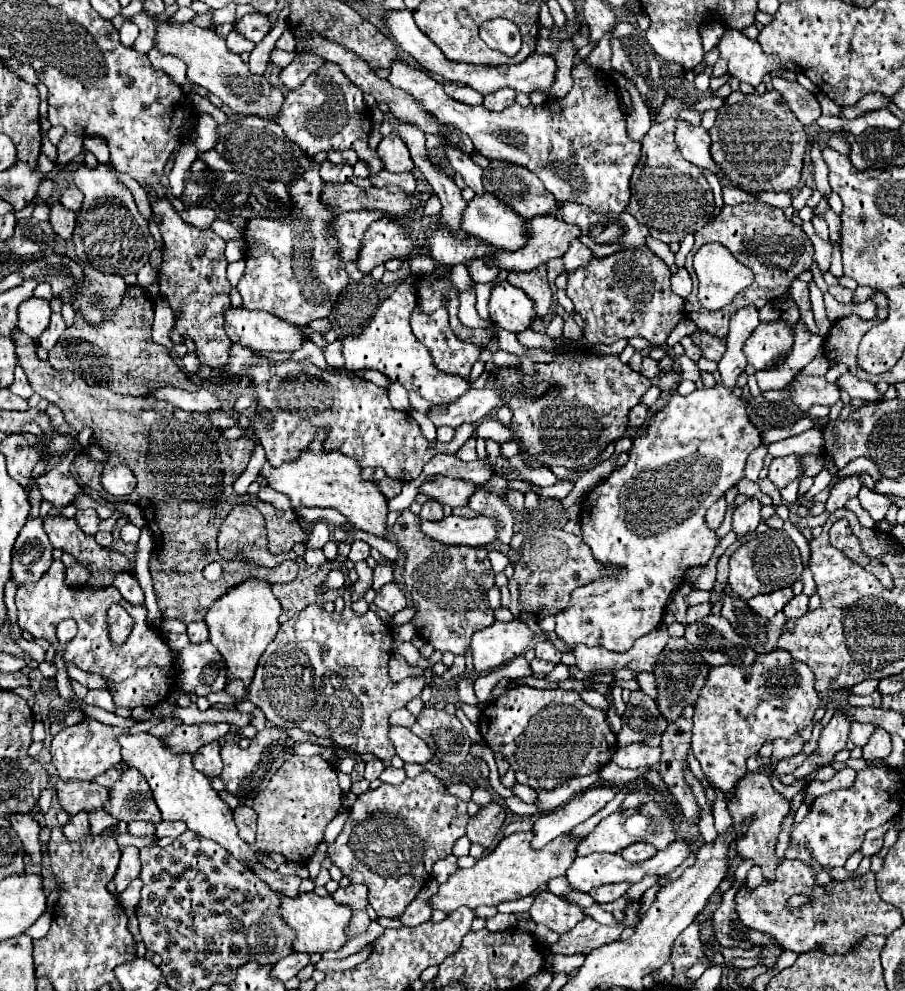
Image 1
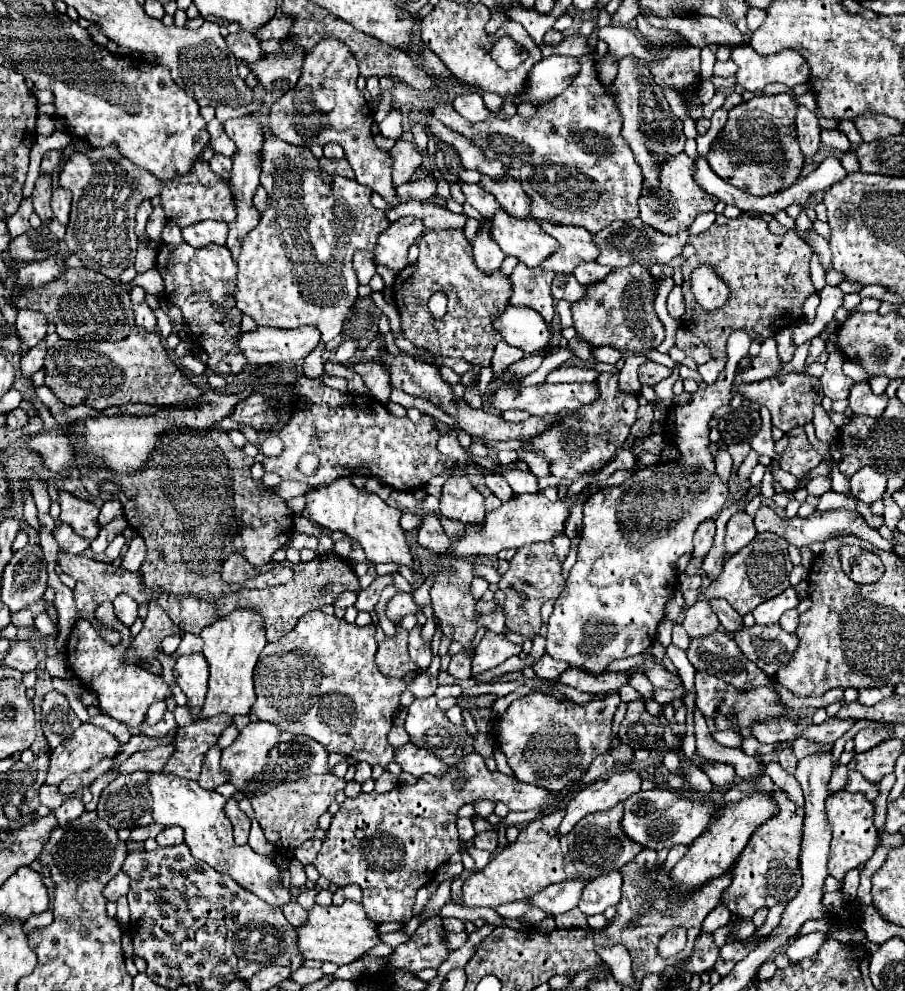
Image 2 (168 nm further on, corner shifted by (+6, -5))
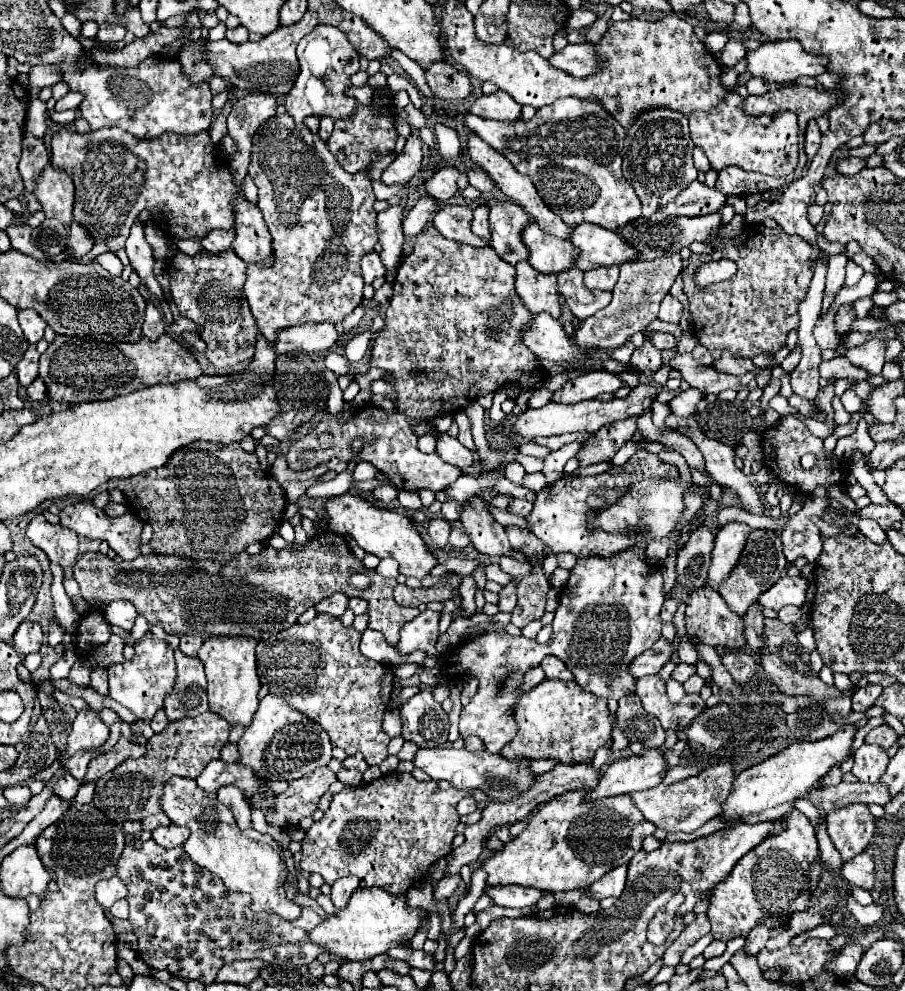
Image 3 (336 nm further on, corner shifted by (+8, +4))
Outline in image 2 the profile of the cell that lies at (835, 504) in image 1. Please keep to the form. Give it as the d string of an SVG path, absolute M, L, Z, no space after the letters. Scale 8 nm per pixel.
M862 467L852 477L852 493L870 505L880 499L882 491L886 491L886 479L888 477L874 471L872 467Z

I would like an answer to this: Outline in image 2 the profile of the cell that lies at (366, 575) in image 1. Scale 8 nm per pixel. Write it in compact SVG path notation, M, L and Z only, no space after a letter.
M350 591L342 593L342 595L334 601L334 615L336 615L338 619L342 619L344 611L346 611L350 605L354 605L354 603L356 603L356 595L354 595L354 593L350 593Z

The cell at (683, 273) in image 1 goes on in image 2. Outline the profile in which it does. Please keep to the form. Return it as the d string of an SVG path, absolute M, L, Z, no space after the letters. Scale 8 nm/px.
M674 287L668 295L668 313L672 319L676 321L682 321L682 315L684 315L684 297L682 297L682 289L680 287Z

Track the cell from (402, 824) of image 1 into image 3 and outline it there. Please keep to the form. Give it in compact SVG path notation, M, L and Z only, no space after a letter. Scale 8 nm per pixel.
M402 772L386 774L358 788L344 788L342 792L334 794L330 808L324 812L324 818L320 822L314 822L314 826L306 832L306 838L302 840L300 866L306 872L322 874L326 884L334 884L338 876L354 874L360 878L360 888L378 886L394 896L402 896L408 892L408 888L412 888L426 876L428 868L436 860L452 852L452 840L456 836L456 826L460 822L456 804L460 798L472 796L474 792L476 790L456 788L440 790L436 780L424 782Z

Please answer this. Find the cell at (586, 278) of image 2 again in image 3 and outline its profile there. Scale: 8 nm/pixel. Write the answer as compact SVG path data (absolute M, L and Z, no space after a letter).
M608 266L608 268L592 268L584 274L584 282L588 288L598 288L610 292L618 280L620 266Z

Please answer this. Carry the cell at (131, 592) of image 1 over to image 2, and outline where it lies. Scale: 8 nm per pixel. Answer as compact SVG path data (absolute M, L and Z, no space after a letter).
M118 595L114 599L114 613L120 619L120 623L132 627L132 623L138 617L138 603L134 603L134 599L130 599L128 595Z

